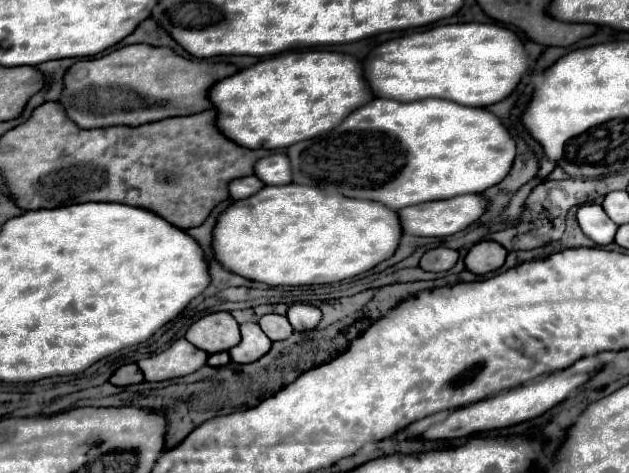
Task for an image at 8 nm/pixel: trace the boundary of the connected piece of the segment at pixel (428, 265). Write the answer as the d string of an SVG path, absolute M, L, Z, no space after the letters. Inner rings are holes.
M433 248L433 250L427 250L421 258L421 268L423 270L429 270L429 272L445 272L445 270L451 270L455 266L459 258L459 252L457 250L451 250L451 248Z

